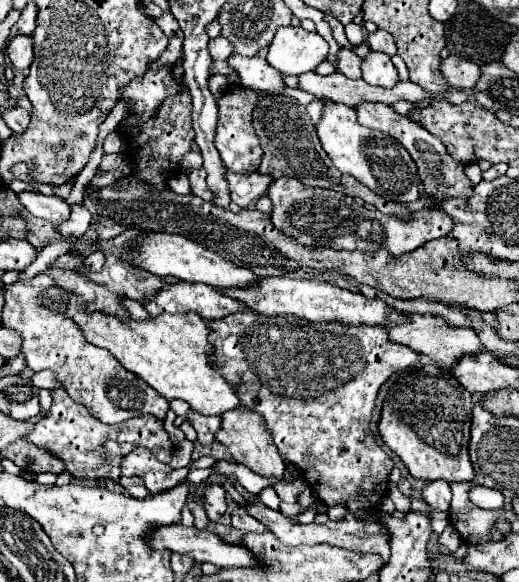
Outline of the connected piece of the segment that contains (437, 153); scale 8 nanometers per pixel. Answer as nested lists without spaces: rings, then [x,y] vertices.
[[[362,103],[362,105],[354,107],[354,111],[358,117],[358,123],[362,123],[370,129],[384,131],[406,147],[406,151],[412,155],[412,159],[418,167],[418,175],[422,179],[424,191],[430,197],[444,201],[448,195],[452,195],[452,197],[470,197],[472,195],[472,191],[470,191],[472,183],[464,175],[464,165],[456,165],[456,161],[446,153],[446,147],[442,145],[442,141],[438,137],[434,137],[432,133],[428,133],[420,123],[410,121],[408,117],[396,113],[390,105],[384,105],[384,103]]]

